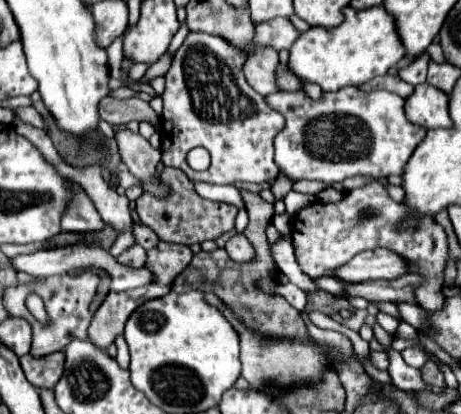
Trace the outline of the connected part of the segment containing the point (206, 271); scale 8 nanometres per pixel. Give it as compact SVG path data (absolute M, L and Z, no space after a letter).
M242 189L242 197L244 197L246 211L248 211L248 217L250 217L250 223L248 223L248 229L246 229L244 235L248 237L248 241L252 243L252 247L256 251L254 259L248 261L248 263L234 263L224 249L216 249L212 253L200 251L200 253L194 255L192 263L176 277L172 289L176 293L184 293L188 289L202 289L206 293L214 293L234 313L234 317L242 325L246 325L248 329L252 329L260 335L266 335L266 337L272 337L272 339L278 339L278 337L280 339L292 339L292 337L310 339L306 323L302 319L302 313L298 309L294 309L282 295L264 293L256 285L258 279L264 279L264 277L274 279L276 271L278 271L278 265L272 257L270 245L268 245L268 239L266 239L266 227L272 223L272 217L274 217L274 205L266 203L260 195L244 191L244 189Z

